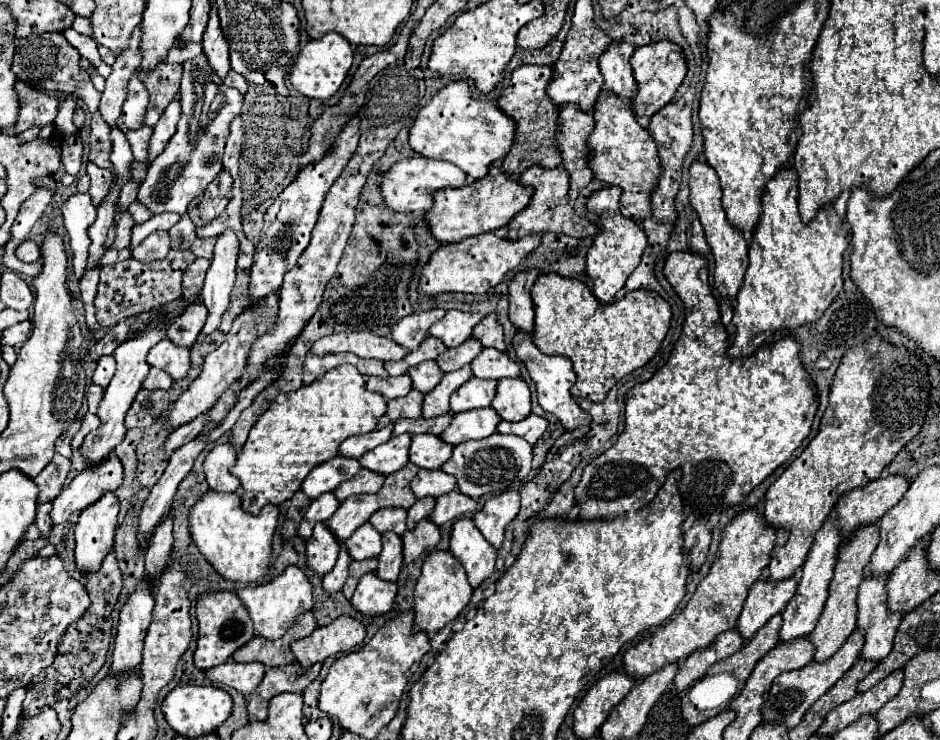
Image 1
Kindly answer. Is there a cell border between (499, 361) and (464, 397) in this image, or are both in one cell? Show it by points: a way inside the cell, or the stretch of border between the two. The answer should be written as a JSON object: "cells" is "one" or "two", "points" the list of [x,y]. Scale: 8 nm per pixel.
{"cells":"two","points":[[474,375],[482,379],[493,379],[498,381]]}

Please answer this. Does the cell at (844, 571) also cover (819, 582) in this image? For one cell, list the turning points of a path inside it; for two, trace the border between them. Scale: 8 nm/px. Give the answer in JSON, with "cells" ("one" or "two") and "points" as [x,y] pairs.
{"cells":"two","points":[[808,637],[815,629],[819,616],[823,612],[829,597],[829,586],[834,576],[841,544]]}

